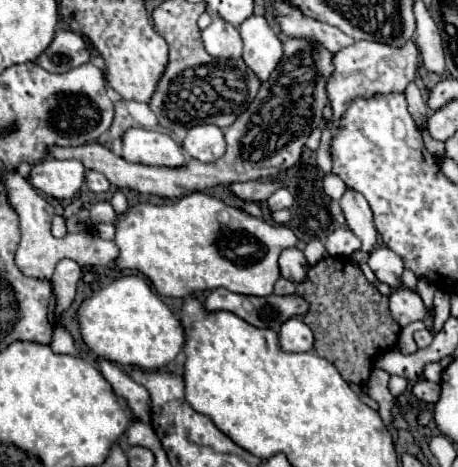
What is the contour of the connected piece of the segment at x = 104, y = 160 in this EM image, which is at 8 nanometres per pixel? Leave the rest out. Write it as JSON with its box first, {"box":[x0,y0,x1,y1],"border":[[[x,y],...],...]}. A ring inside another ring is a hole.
{"box":[47,41,333,199],"border":[[[285,41],[279,65],[271,77],[261,83],[255,101],[237,117],[235,125],[223,131],[227,141],[225,155],[209,165],[197,159],[191,159],[183,169],[129,163],[101,143],[87,143],[79,147],[53,145],[47,149],[47,153],[55,159],[77,159],[85,169],[103,173],[115,187],[129,187],[141,193],[153,193],[169,199],[179,199],[197,191],[209,191],[217,185],[229,185],[235,181],[277,177],[281,171],[299,161],[305,141],[323,119],[323,109],[327,105],[325,83],[331,75],[331,59],[333,55],[327,53],[327,49],[311,41]]]}

